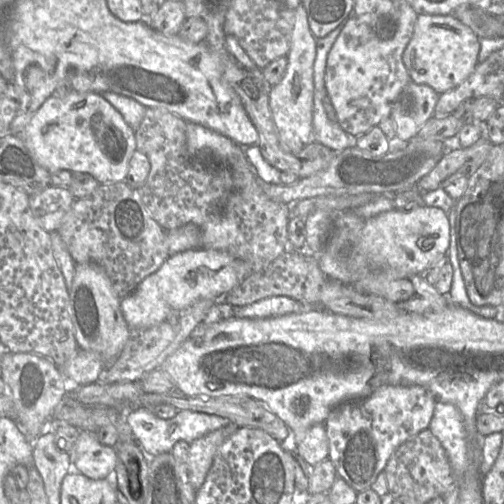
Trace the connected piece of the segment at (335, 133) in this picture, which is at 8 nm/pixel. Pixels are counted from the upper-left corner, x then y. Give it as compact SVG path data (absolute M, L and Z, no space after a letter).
M322 78L322 88L320 87L319 92L314 86L312 141L321 143L335 152L341 152L354 145L353 139L356 137L347 134L338 122L328 118L323 105L326 94L325 78Z

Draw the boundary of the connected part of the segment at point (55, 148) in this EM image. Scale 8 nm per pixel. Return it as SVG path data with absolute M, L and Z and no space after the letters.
M74 89L65 97L51 95L47 98L18 136L34 159L50 174L59 170L83 172L92 175L100 184L125 181L130 159L137 147L135 130L101 93L82 93Z

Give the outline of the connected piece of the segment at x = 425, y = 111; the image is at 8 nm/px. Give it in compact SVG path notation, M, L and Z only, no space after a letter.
M409 81L395 100L390 118L400 141L410 141L434 115L439 94L426 84Z

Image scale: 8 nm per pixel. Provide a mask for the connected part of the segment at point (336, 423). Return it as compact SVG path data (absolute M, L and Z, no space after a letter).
M382 386L370 396L340 404L325 421L329 456L337 475L356 492L371 489L395 450L427 429L433 417L435 398L424 387Z

